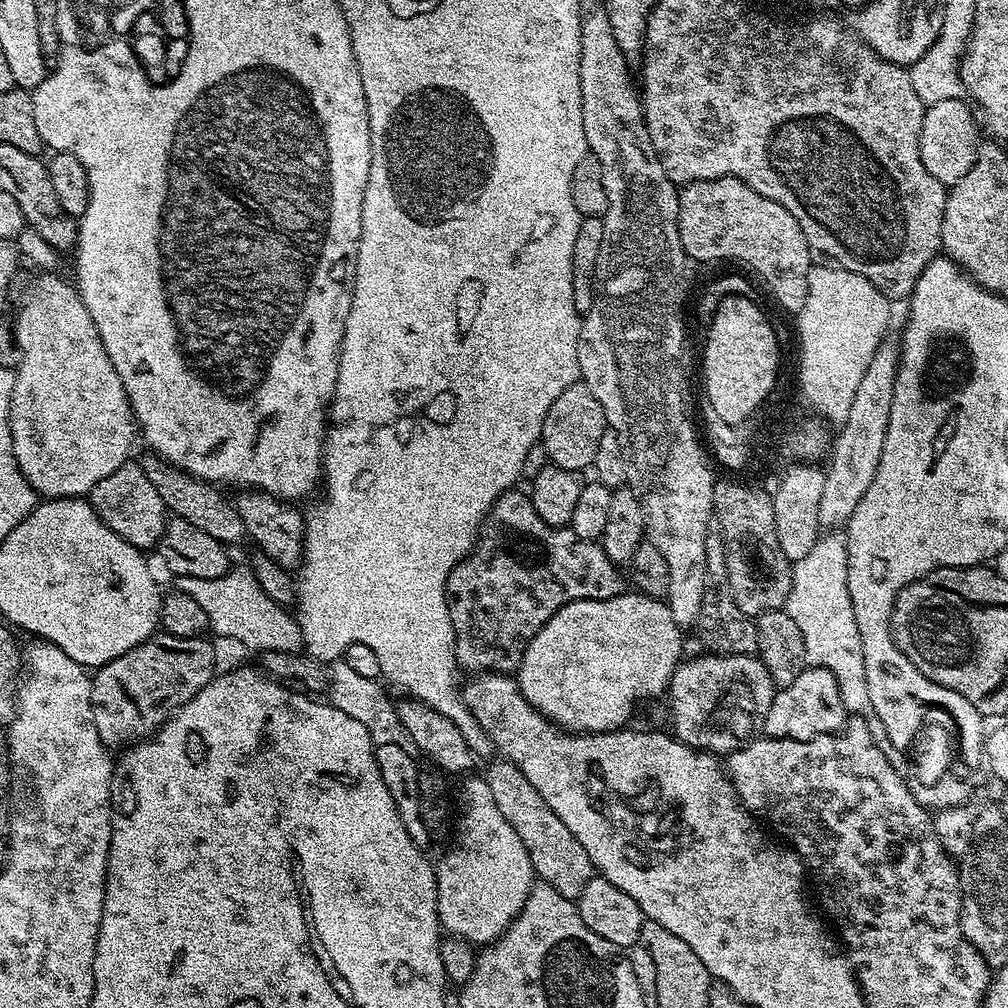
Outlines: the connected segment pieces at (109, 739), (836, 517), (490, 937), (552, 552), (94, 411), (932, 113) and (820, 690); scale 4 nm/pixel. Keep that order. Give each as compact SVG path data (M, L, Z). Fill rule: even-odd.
M157 634L134 646L134 650L126 650L126 654L95 669L92 709L94 726L98 726L98 738L102 738L104 747L120 750L129 742L156 735L176 709L190 702L198 690L212 681L215 664L216 652L208 638Z
M885 338L878 346L874 358L870 358L870 366L866 366L862 382L858 382L858 394L854 394L850 414L839 425L837 432L840 433L832 448L830 444L822 486L822 503L818 506L821 529L836 530L847 525L858 502L862 502L862 494L866 494L870 482L874 482L874 474L878 474L878 458L882 458L882 442L886 442L886 426L890 426L890 402L894 400L894 382L899 367L899 343L895 339Z
M472 774L467 777L468 780L460 788L460 800L458 796L458 828L461 828L460 837L457 838L457 848L452 848L444 857L441 858L440 864L435 865L436 870L436 901L438 902L438 914L440 915L441 929L449 937L457 940L466 940L473 946L487 946L503 934L512 924L512 919L519 914L522 906L526 902L526 898L530 894L534 883L534 873L532 871L532 863L530 862L530 854L526 854L526 846L522 846L522 838L518 838L514 826L510 826L510 822L506 822L506 818L498 810L497 803L494 802L494 793L490 790L487 779L483 775L476 776Z
M516 491L504 492L492 503L480 526L476 547L454 566L448 576L448 609L454 626L456 662L468 674L515 673L522 662L522 654L526 654L526 646L530 646L530 638L534 638L534 634L538 634L562 606L575 600L614 598L626 588L626 580L624 584L620 577L621 569L606 558L597 541L578 538L571 527L552 528L542 522L531 499Z
M40 274L40 277L32 284L32 293L28 296L28 301L24 304L24 309L20 312L20 317L14 323L16 333L16 346L20 349L20 362L16 365L16 381L14 382L14 394L10 398L10 434L12 435L12 449L16 455L16 461L20 467L20 472L26 478L26 482L31 486L33 492L40 498L51 498L61 500L67 496L84 498L91 493L102 478L107 478L118 470L129 459L132 452L132 443L138 440L138 425L132 415L132 407L126 398L126 390L122 386L122 378L118 378L118 370L110 362L110 354L106 354L106 346L102 346L102 338L94 326L94 318L90 318L90 310L82 302L79 292L71 283L68 284L56 274Z
M963 99L947 100L946 102L934 102L927 105L922 118L922 130L920 131L920 153L922 154L922 166L938 178L945 186L951 186L974 166L976 151L981 146L982 137L976 129L976 120L972 117L970 109L964 105Z
M805 667L802 674L798 674L798 678L794 678L794 682L790 682L790 686L779 689L776 697L770 702L770 710L766 714L766 722L762 729L765 737L774 740L809 740L815 736L825 736L831 732L839 732L846 723L846 713L844 703L842 702L842 694L838 690L838 682L834 678L834 674L830 674L830 670L825 668Z

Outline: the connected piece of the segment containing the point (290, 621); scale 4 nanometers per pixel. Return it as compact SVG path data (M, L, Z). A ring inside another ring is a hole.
M235 565L227 574L218 578L179 576L174 583L177 591L190 595L194 602L205 610L213 633L216 632L258 652L294 654L303 647L301 628L296 618L262 590L249 565Z

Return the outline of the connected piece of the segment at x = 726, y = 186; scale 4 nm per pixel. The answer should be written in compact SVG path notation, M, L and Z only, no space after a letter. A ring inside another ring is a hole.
M726 175L713 180L695 180L679 189L680 209L678 210L678 230L680 241L684 247L685 257L692 260L741 260L749 264L764 279L772 296L791 314L799 314L802 306L806 306L808 293L808 272L814 266L814 253L808 249L806 234L802 234L802 226L798 226L798 218L786 210L786 206L778 206L778 202L770 202L770 198L762 198L746 182Z

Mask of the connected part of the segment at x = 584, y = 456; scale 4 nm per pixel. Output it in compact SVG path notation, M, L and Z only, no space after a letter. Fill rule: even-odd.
M577 382L566 386L566 390L562 390L558 398L554 398L554 406L550 406L546 422L542 426L540 443L543 444L549 461L555 467L580 474L583 473L583 468L591 469L594 454L598 454L598 442L607 427L606 414L602 414L598 398L590 394L590 386Z

